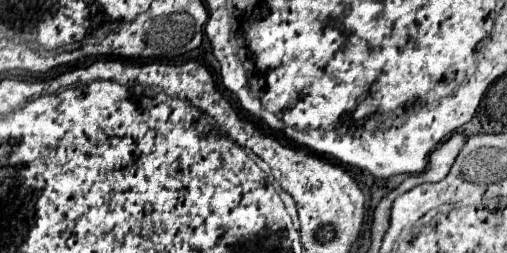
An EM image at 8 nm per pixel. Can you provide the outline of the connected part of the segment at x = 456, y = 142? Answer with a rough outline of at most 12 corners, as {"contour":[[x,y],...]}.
{"contour":[[454,134],[434,150],[424,182],[440,182],[460,154],[466,134]]}

